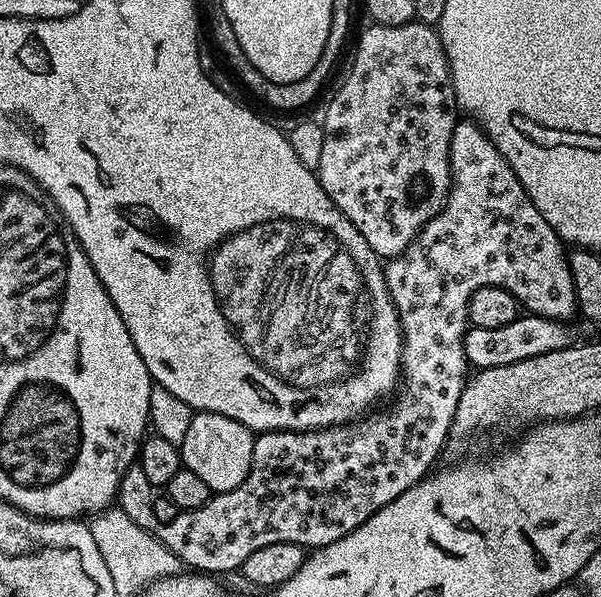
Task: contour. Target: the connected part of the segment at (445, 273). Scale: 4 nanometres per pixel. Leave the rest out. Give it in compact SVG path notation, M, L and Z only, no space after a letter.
M458 118L455 129L451 133L449 164L451 165L451 186L443 209L435 217L431 217L431 221L427 221L427 225L423 225L421 232L413 238L411 245L407 245L407 249L403 253L399 253L394 259L390 259L384 264L387 293L397 310L397 320L401 322L401 366L399 375L403 380L403 386L392 396L392 399L394 399L389 411L377 409L360 419L354 419L352 423L341 423L338 427L320 427L318 431L260 432L253 441L254 451L250 471L247 473L246 479L237 488L227 492L210 494L208 501L199 509L178 511L177 516L166 523L161 523L155 517L153 511L155 488L147 479L147 475L140 465L134 465L125 471L124 477L120 481L120 489L117 491L118 508L123 510L133 523L139 525L143 530L147 530L159 542L162 542L179 559L180 564L183 564L186 568L197 573L208 573L214 577L221 577L224 571L236 572L243 565L243 561L247 561L247 557L251 557L251 553L255 553L255 549L263 549L263 545L294 543L306 549L326 547L343 537L347 537L347 533L359 529L359 525L363 525L363 521L367 521L376 511L383 509L383 505L395 501L395 497L407 493L407 489L411 489L411 485L415 485L420 479L424 479L426 475L430 474L435 467L433 462L440 457L441 451L443 455L446 450L449 442L449 430L455 417L455 409L459 405L459 397L465 388L467 364L465 362L463 341L465 340L466 330L470 326L469 302L475 293L475 289L480 287L507 289L507 293L511 293L517 298L518 304L531 315L542 315L548 319L569 321L572 320L572 315L576 316L578 314L575 281L571 277L566 244L557 236L555 229L551 229L551 225L547 225L547 221L543 221L543 213L539 213L539 209L535 209L535 205L523 189L519 177L515 177L515 169L511 169L511 165L507 165L503 153L499 153L499 149L495 149L495 145L490 141L489 134L480 125L474 123L472 118Z

